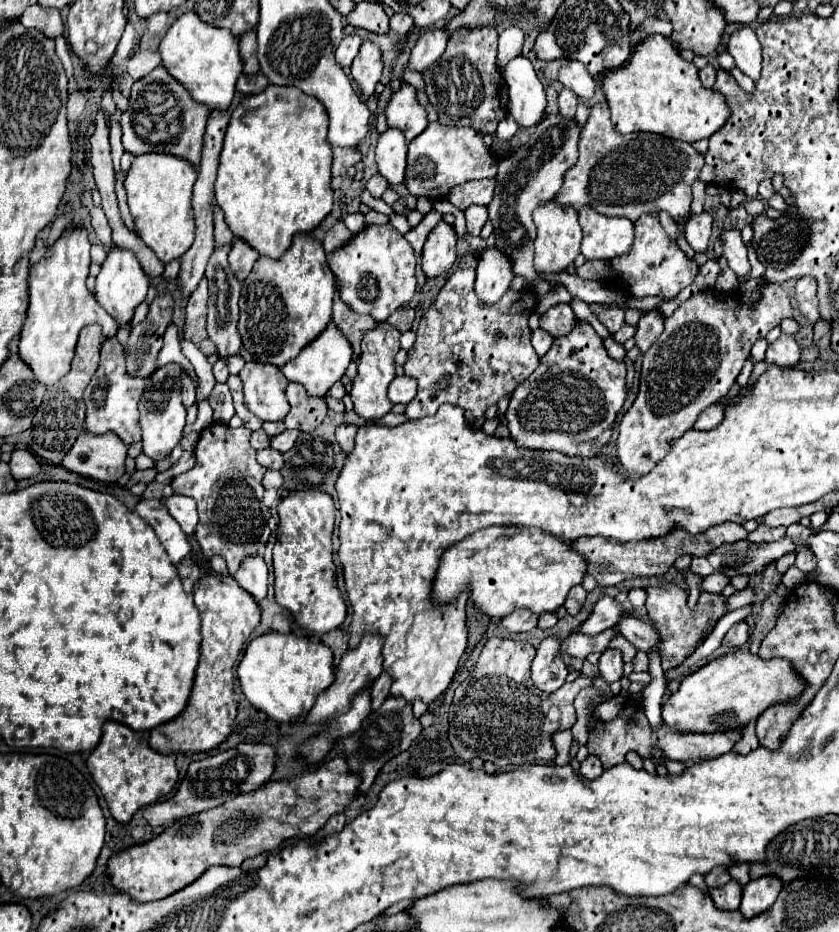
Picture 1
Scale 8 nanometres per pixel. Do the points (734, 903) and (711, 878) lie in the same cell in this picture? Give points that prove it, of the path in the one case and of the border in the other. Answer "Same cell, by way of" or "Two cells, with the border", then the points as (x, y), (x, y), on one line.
Two cells, with the border (710, 889), (723, 887), (732, 880)

